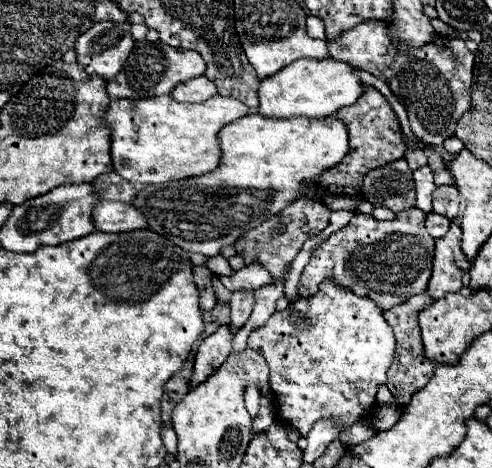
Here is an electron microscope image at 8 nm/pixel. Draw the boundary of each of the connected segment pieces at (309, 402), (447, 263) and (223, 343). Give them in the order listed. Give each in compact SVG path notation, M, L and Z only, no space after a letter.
M324 280L316 296L298 298L290 302L284 312L274 312L264 326L250 334L248 346L260 350L270 366L270 388L278 394L280 402L280 406L274 402L276 418L282 416L284 422L296 426L300 434L306 436L312 424L320 418L332 418L344 426L352 426L360 418L372 414L376 388L386 382L386 372L392 366L396 338L390 324L384 320L384 312L376 308L374 300L368 300L368 296L356 296L354 292L348 292L348 288Z
M456 222L450 224L450 230L444 238L436 240L432 278L428 284L428 294L432 298L440 298L462 288L462 276L470 270L470 262L460 248L460 240L462 230Z
M230 324L220 326L212 336L202 340L194 360L194 374L190 386L198 386L200 382L204 382L228 358L228 354L232 352L232 340L234 332Z

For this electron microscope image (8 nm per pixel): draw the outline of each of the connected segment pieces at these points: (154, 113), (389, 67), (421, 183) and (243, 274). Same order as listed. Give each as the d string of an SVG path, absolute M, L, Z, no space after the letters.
M170 94L140 98L140 100L112 100L104 112L104 122L110 124L110 154L114 172L134 186L144 184L162 184L168 180L180 180L190 176L200 176L214 170L220 162L220 148L216 142L216 134L222 126L246 116L250 110L236 98L214 96L200 104L188 104L172 100Z
M368 20L364 24L360 24L358 28L346 30L342 32L340 40L332 42L328 40L328 50L330 56L340 60L340 62L350 62L354 68L366 70L374 76L378 76L380 80L384 80L390 90L398 96L398 100L406 106L408 112L408 120L410 120L410 128L412 132L426 144L430 146L440 146L446 138L454 136L454 128L456 122L460 120L460 116L464 112L470 110L470 86L472 86L472 68L474 68L474 54L466 48L462 38L450 38L450 36L440 36L436 34L432 42L420 46L420 48L412 48L408 52L400 52L394 46L390 28L384 20Z
M420 166L414 172L414 182L416 182L416 208L428 214L432 210L432 192L436 190L430 166Z
M250 262L248 266L244 266L244 268L240 268L236 274L232 274L232 276L222 276L220 278L220 282L228 288L228 290L238 290L238 288L248 288L248 290L256 290L256 288L260 288L260 286L264 286L264 284L272 284L274 282L274 278L272 278L272 274L268 272L268 270L264 270L262 268L262 264L260 262Z

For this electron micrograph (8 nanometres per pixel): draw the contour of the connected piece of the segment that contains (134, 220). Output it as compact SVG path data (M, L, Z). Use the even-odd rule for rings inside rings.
M98 202L92 210L94 228L100 232L130 232L148 228L146 218L132 208L132 204L122 202Z

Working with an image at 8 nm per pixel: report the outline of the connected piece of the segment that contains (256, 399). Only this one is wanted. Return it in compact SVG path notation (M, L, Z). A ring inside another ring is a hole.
M246 388L246 396L244 396L244 400L246 400L246 410L250 412L250 416L252 418L256 418L256 410L260 408L260 390L258 388Z

